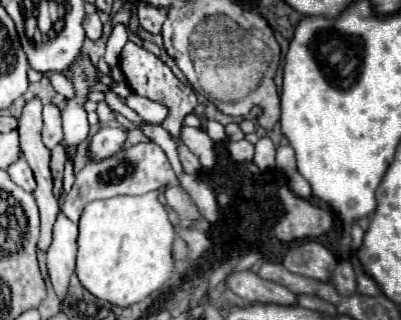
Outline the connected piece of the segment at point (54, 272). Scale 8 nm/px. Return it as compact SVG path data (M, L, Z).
M59 207L57 221L53 225L53 241L47 249L47 271L51 285L59 299L65 299L69 289L69 277L75 271L77 255L77 225L69 221Z

